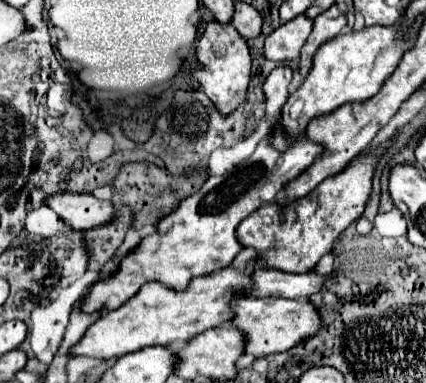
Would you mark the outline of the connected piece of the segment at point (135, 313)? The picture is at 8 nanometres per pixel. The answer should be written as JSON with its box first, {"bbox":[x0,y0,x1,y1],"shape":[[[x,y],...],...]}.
{"bbox":[71,260,255,360],"shape":[[[255,260],[249,262],[245,270],[223,268],[213,272],[211,276],[197,276],[191,280],[191,288],[187,292],[175,292],[163,284],[145,284],[131,300],[119,306],[113,312],[101,316],[99,322],[91,324],[85,336],[71,348],[73,356],[91,356],[99,360],[113,360],[123,354],[141,350],[145,346],[163,346],[163,348],[181,348],[193,336],[215,328],[223,322],[229,322],[231,310],[229,302],[233,298],[235,288],[247,288],[251,284],[251,272],[255,268]]]}

